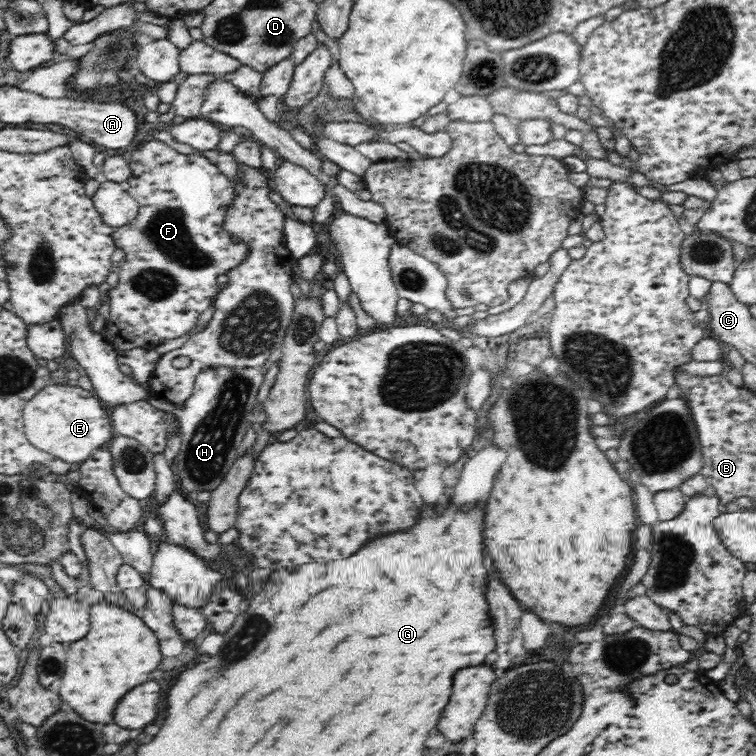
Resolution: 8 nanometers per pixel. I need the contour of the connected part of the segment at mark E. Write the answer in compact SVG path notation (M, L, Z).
M50 383L26 403L23 412L24 432L36 448L70 464L88 460L112 438L112 420L94 390Z

